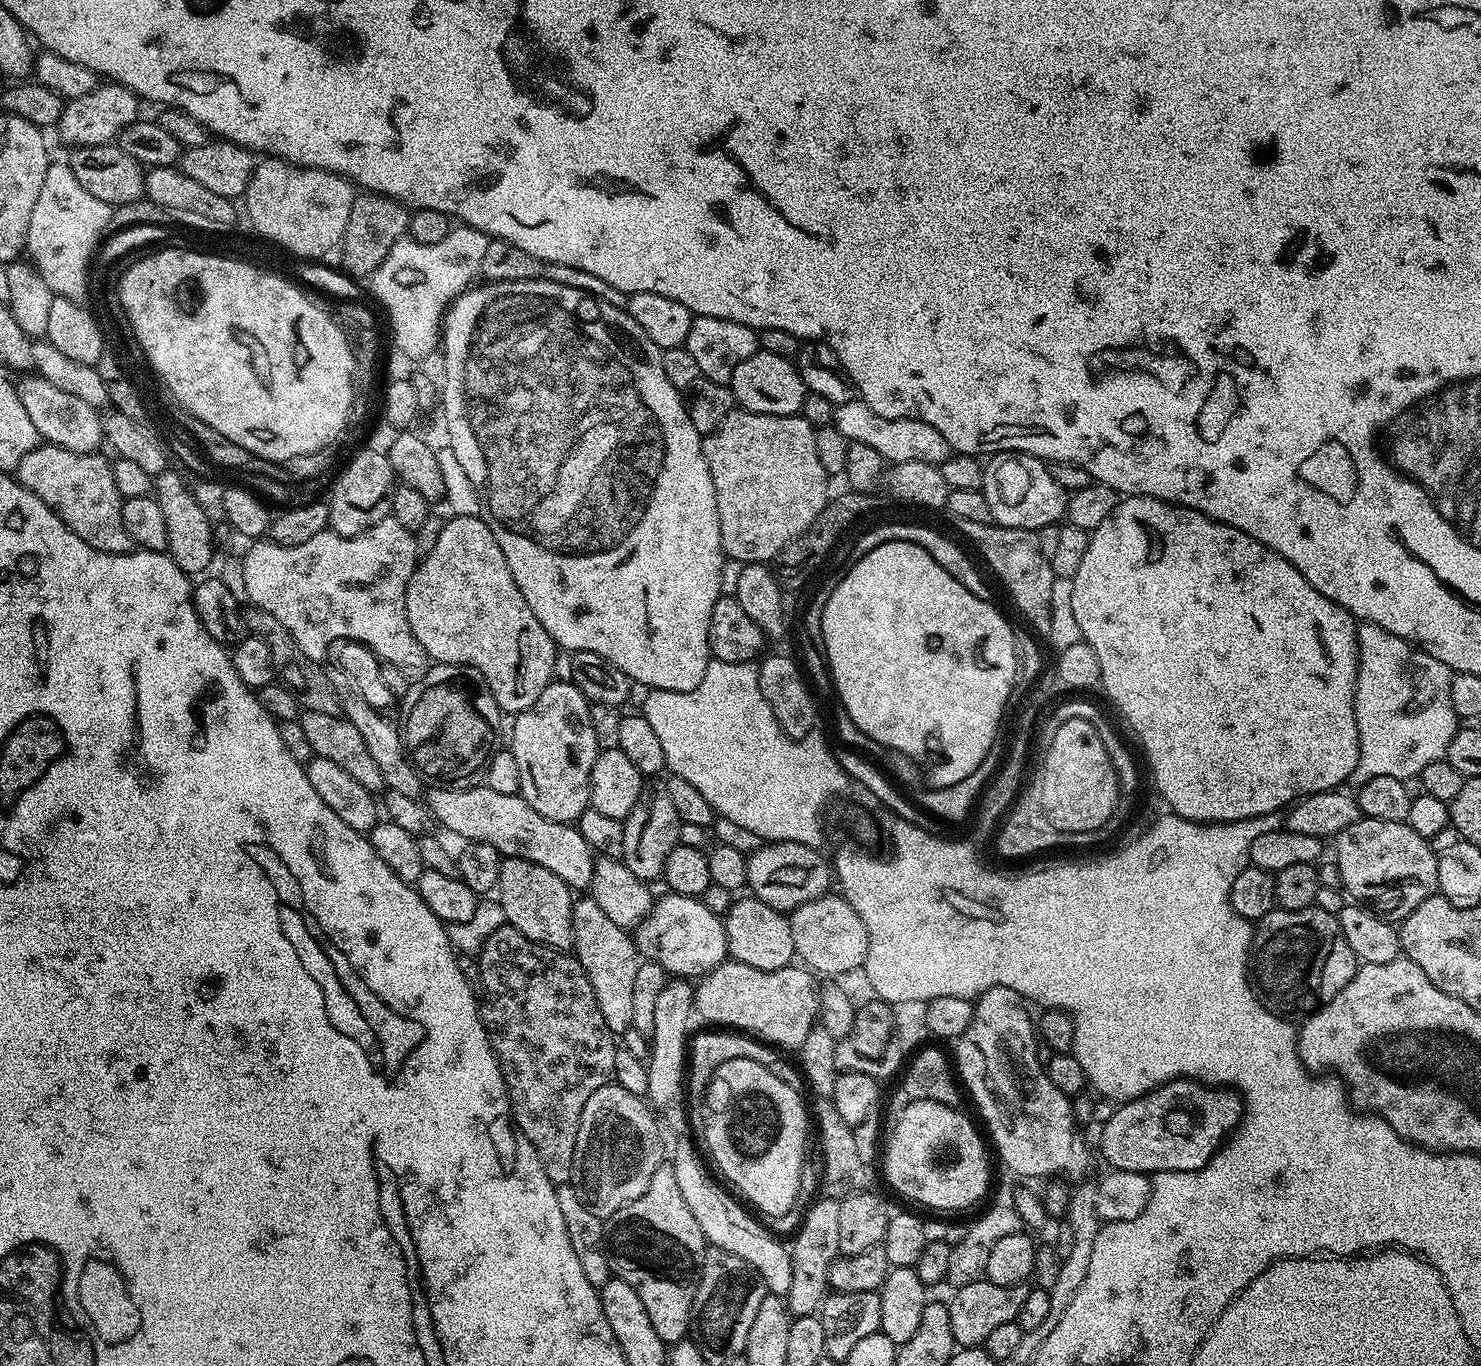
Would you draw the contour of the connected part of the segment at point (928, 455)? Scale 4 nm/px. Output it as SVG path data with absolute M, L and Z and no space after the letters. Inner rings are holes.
M859 398L833 407L831 427L836 428L838 434L842 434L849 442L862 442L862 446L871 446L874 450L878 450L878 454L882 454L885 462L892 464L926 462L939 466L950 455L946 438L942 438L942 434L938 434L934 426L921 420L882 418L874 414L874 410L870 410L870 406L866 406Z

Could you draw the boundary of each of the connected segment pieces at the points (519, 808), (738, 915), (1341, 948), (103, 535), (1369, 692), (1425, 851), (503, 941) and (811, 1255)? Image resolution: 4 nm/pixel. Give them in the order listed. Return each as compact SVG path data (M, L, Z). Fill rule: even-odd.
M432 786L429 789L426 807L439 827L441 824L446 831L461 836L464 842L494 846L501 857L517 856L538 866L546 866L546 870L558 874L558 878L565 880L573 890L591 889L597 857L586 838L582 838L579 827L554 822L538 814L538 810L534 810L534 806L530 806L519 794L498 794L498 790L490 790L487 786Z
M751 894L745 897L745 900L733 899L728 912L722 917L729 957L746 966L754 966L767 972L776 972L780 968L789 967L793 963L796 951L794 934L790 934L788 916L766 906L766 902L756 899Z
M1315 906L1307 908L1306 910L1286 910L1282 907L1273 908L1270 914L1266 914L1261 920L1255 921L1254 931L1252 933L1252 950L1250 953L1250 976L1253 981L1258 985L1260 983L1259 991L1263 993L1262 999L1267 1006L1268 1011L1276 1013L1278 1016L1285 1018L1299 1018L1307 1017L1313 1012L1317 1012L1322 1006L1326 1006L1336 995L1340 993L1346 986L1346 982L1350 982L1350 978L1356 976L1356 969L1358 967L1358 961L1354 950L1350 950L1350 942L1346 942L1346 938L1342 934L1342 926L1339 919L1333 913L1322 910Z
M41 442L34 450L30 450L30 454L26 454L26 458L22 458L14 475L22 486L38 494L42 502L53 508L58 518L62 518L62 522L66 522L66 526L70 526L70 530L78 534L78 538L82 538L82 542L90 542L94 550L102 550L106 554L126 554L133 551L134 541L126 530L126 522L122 522L122 506L125 499L120 495L118 482L114 480L112 460L100 455L99 451L75 452L57 444Z
M1361 623L1356 630L1356 645L1360 648L1360 669L1356 675L1356 721L1360 735L1358 766L1350 777L1353 785L1370 782L1370 778L1398 778L1408 782L1419 777L1430 762L1445 759L1448 747L1458 727L1454 706L1450 706L1450 682L1453 671L1438 658L1426 654L1411 640L1403 640L1382 626Z
M1361 818L1335 837L1334 862L1342 874L1342 888L1353 901L1381 916L1399 922L1405 920L1426 898L1437 895L1437 853L1411 823L1382 822Z
M511 924L502 925L490 938L486 938L486 946L478 954L480 962L480 988L482 989L482 999L479 1001L480 1017L484 1023L484 1029L488 1035L490 1046L494 1050L496 1060L500 1063L500 1069L504 1075L504 1085L508 1091L508 1103L512 1106L512 1119L519 1135L530 1145L539 1167L544 1169L545 1174L552 1179L552 1183L559 1186L571 1181L572 1163L574 1162L574 1146L578 1142L578 1126L582 1118L582 1110L586 1102L590 1102L590 1094L598 1090L613 1079L614 1054L618 1047L614 1042L614 1033L606 1026L606 1021L602 1019L602 1010L598 1010L598 998L594 998L594 986L586 978L586 970L577 962L575 955L559 948L546 948L543 944L534 942L526 938L518 929Z
M833 1197L817 1199L803 1213L803 1220L791 1237L790 1266L794 1266L794 1278L786 1299L793 1317L817 1315L824 1297L829 1295L828 1271L839 1255L839 1204Z

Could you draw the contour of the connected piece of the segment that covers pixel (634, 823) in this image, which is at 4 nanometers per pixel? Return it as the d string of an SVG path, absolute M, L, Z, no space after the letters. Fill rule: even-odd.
M653 779L645 783L642 794L638 794L638 802L634 802L634 810L624 821L624 837L622 838L622 857L624 865L640 880L645 882L659 880L664 875L666 858L670 858L670 850L681 843L682 825L678 818L678 810L674 810L670 799L670 790L666 790L664 780Z

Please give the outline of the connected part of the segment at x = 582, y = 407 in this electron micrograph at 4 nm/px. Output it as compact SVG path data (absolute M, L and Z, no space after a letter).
M541 278L541 279L538 279L538 280L523 280L523 281L522 281L522 282L514 282L514 281L513 281L513 280L497 280L497 281L495 281L495 282L480 282L480 283L477 283L477 284L476 284L476 285L475 285L475 286L472 286L472 287L469 287L469 289L468 289L468 291L466 291L466 292L461 292L461 293L460 293L460 295L459 295L459 296L457 296L457 297L456 297L456 299L455 299L455 300L453 300L453 301L452 301L452 303L451 303L451 304L449 304L449 305L448 305L448 310L447 310L447 312L445 312L445 313L444 313L444 318L443 318L443 321L442 321L442 353L443 353L443 352L444 352L444 384L443 384L443 380L442 380L442 408L443 408L443 404L444 404L444 424L445 424L445 426L446 426L446 427L448 427L448 440L446 440L446 444L447 444L447 447L449 447L449 448L452 448L452 449L453 449L453 450L454 450L454 454L455 454L455 455L456 455L456 456L457 456L457 457L458 457L458 463L459 463L459 464L461 464L461 465L462 465L462 470L466 470L466 474L467 474L467 475L468 475L468 477L469 477L469 478L470 478L470 482L474 482L474 490L475 490L475 491L476 491L476 493L477 493L477 494L478 494L478 498L479 498L479 499L480 499L480 506L481 506L481 509L482 509L482 516L483 516L483 519L485 519L485 520L487 520L487 521L488 521L488 525L489 525L489 526L490 526L490 530L491 530L491 531L492 531L492 533L493 533L493 534L494 534L494 538L498 538L498 546L502 546L502 554L506 554L506 566L510 566L510 574L514 574L514 582L518 582L518 590L522 590L522 598L526 598L526 602L527 602L527 604L529 604L529 606L530 606L530 610L534 610L534 618L538 618L538 622L542 622L542 626L546 626L546 634L550 634L550 638L551 638L551 639L552 639L552 641L553 641L553 642L555 642L555 643L556 643L556 647L557 647L557 649L560 649L560 650L563 650L563 651L564 651L564 648L565 648L565 650L566 650L566 652L565 652L565 653L568 653L568 654L571 654L571 653L574 653L574 652L589 652L589 653L590 653L590 654L598 654L598 658L606 658L606 662L614 662L614 666L618 666L618 670L622 670L622 674L626 674L626 675L627 675L627 676L628 676L628 679L629 679L629 680L631 680L631 681L634 681L634 680L637 680L637 681L638 681L638 682L642 682L642 683L643 683L643 684L645 684L645 685L646 685L646 686L647 686L647 687L648 687L648 689L649 689L649 690L651 690L651 689L654 689L654 688L657 688L657 689L658 689L658 690L674 690L674 691L675 691L675 692L685 692L685 691L686 691L686 690L694 690L694 686L698 686L698 682L702 682L702 674L706 674L706 666L707 666L707 665L708 665L708 662L709 662L709 659L710 659L710 653L709 653L709 651L708 651L708 631L709 631L709 630L710 630L710 614L711 614L711 613L712 613L712 611L713 611L713 610L714 610L714 606L715 606L715 605L716 605L716 603L718 603L718 601L719 601L719 600L720 600L720 598L721 598L721 595L722 595L722 593L721 593L721 591L720 591L720 583L721 583L721 582L722 582L722 566L723 566L723 565L724 565L724 561L725 561L725 559L726 559L726 557L725 557L725 554L724 554L724 547L723 547L723 546L722 546L722 534L721 534L721 533L720 533L720 527L719 527L719 526L718 526L718 502L717 502L717 501L716 501L716 495L715 495L715 494L714 494L714 482L713 482L713 481L712 481L712 479L711 479L711 478L710 478L710 466L706 466L706 458L705 458L705 457L704 457L704 445L703 445L703 443L702 443L702 438L701 438L701 436L700 436L700 435L699 435L699 434L698 434L698 430L694 430L694 422L690 422L690 418L689 418L689 417L688 417L688 406L687 406L687 403L686 403L686 400L685 400L685 397L684 397L684 396L683 396L683 395L682 395L682 394L681 394L681 393L680 393L680 392L679 392L679 390L678 390L678 389L677 389L677 388L675 388L675 387L674 387L674 386L670 386L670 378L666 378L666 370L665 370L665 369L664 369L664 367L663 367L663 366L662 366L662 350L661 350L661 349L660 349L660 348L659 348L659 347L658 347L658 345L656 345L656 344L655 344L655 343L654 343L654 342L650 342L650 338L646 338L646 334L645 334L645 333L644 333L644 332L643 332L643 330L642 330L642 326L638 326L638 322L634 322L634 318L630 318L630 314L629 314L629 313L628 313L628 312L627 312L627 310L625 310L625 309L623 309L623 308L619 308L619 307L618 307L618 306L610 306L610 302L602 302L602 301L601 301L601 300L599 300L599 299L598 299L598 298L594 298L594 297L593 297L593 296L591 296L591 295L590 295L590 294L586 294L586 293L585 293L585 292L583 292L583 291L582 291L582 290L574 290L574 289L573 289L573 288L571 288L571 287L570 287L570 286L562 286L562 285L561 285L561 284L559 284L559 283L558 283L558 282L550 282L550 281L549 281L549 280L546 280L546 279L543 279L543 278Z

